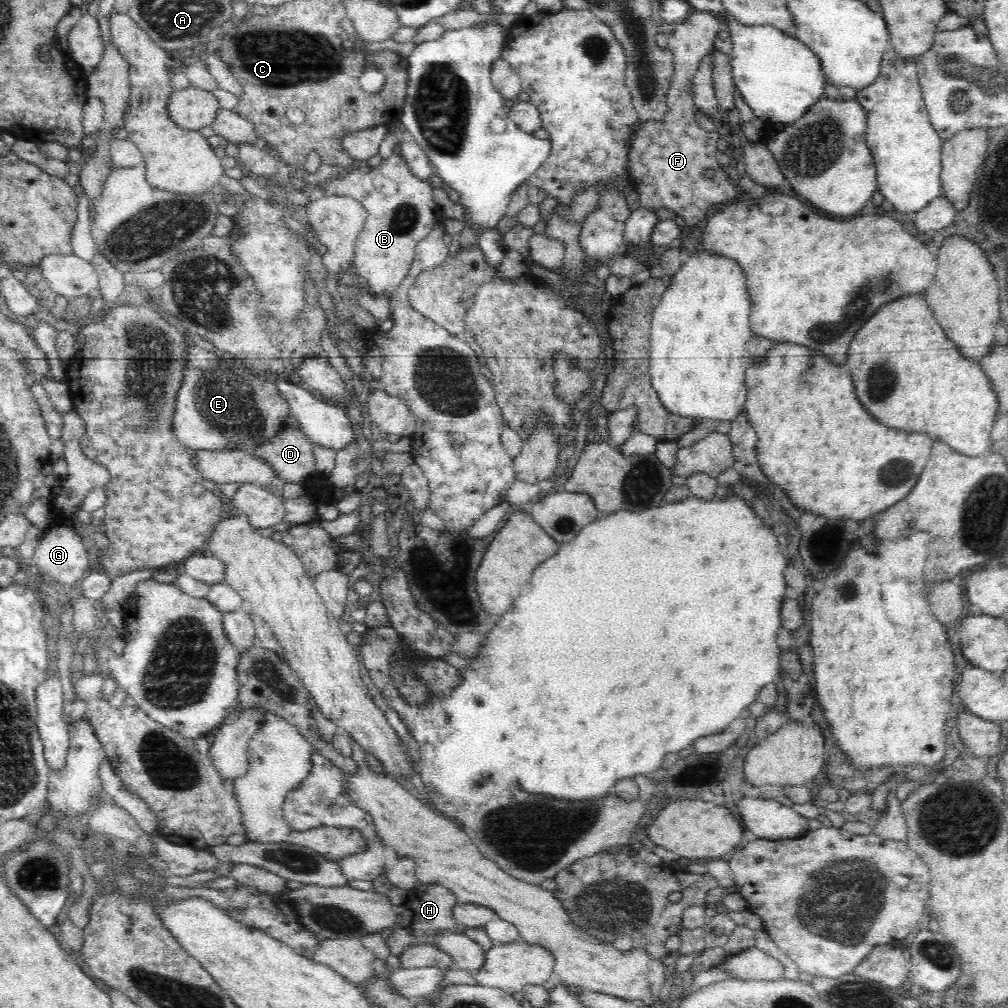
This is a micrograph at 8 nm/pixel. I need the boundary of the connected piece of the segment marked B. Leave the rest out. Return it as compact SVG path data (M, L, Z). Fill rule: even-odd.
M392 155L377 167L350 169L327 180L325 195L351 196L368 211L362 232L357 236L354 268L365 279L368 290L386 298L400 288L406 278L418 242L426 238L434 226L441 223L440 206L434 202L434 188L428 180L416 178L407 167L405 158Z

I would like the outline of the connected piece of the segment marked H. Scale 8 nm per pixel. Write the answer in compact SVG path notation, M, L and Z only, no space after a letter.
M441 885L417 886L409 894L408 901L400 908L402 918L386 933L387 946L392 955L399 958L399 954L408 946L420 944L434 945L434 938L438 932L463 933L464 925L453 918L454 906L457 906L456 896Z

